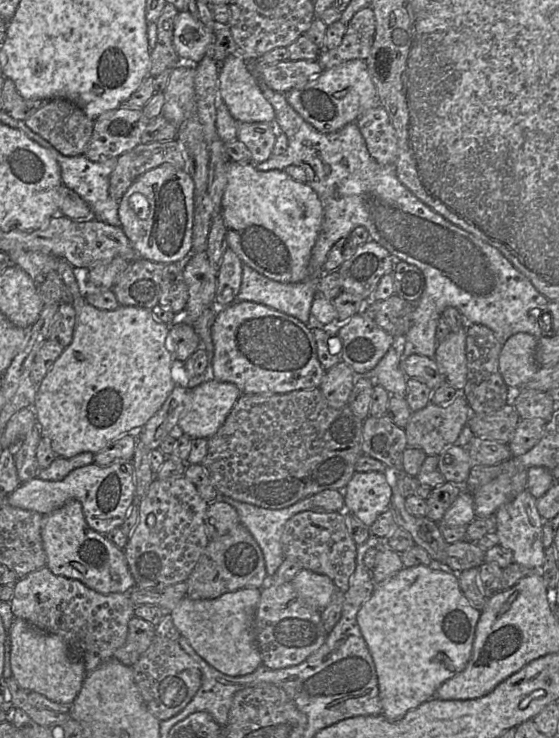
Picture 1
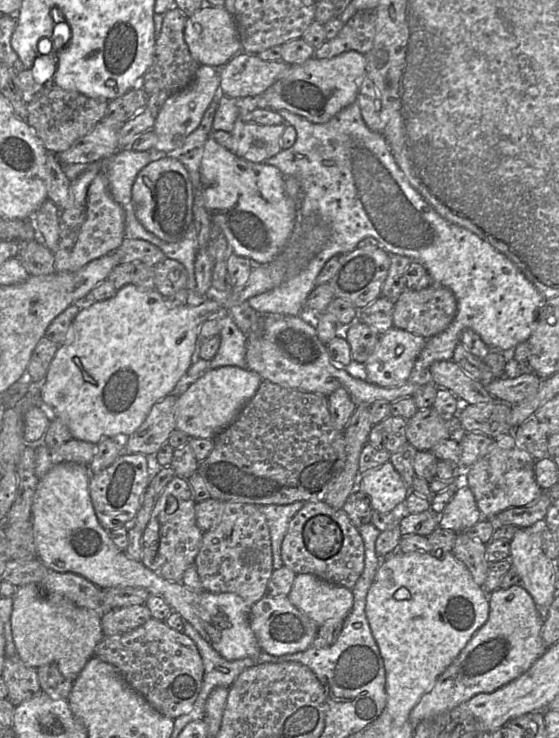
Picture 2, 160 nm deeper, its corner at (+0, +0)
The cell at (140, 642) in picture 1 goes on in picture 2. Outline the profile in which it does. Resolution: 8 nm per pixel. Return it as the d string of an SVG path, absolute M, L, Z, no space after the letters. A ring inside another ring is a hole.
M145 604L112 609L101 616L103 636L113 636L131 631L151 618Z

